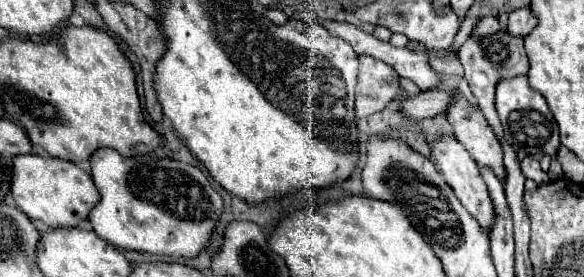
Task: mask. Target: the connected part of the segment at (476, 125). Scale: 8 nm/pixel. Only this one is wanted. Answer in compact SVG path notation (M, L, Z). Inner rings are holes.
M454 95L446 117L454 129L454 137L466 147L466 151L470 151L476 163L480 167L492 167L494 173L504 181L506 169L502 165L502 147L482 111L478 107L470 107L462 95Z

